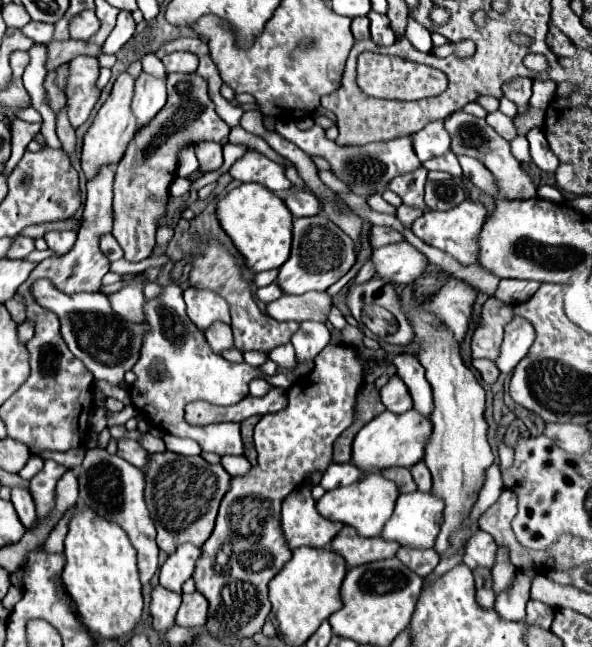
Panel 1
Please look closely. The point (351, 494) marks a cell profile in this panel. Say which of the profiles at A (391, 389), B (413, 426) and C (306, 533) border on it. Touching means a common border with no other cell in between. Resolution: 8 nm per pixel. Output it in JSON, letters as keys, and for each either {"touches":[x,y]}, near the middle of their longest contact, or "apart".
{"A":"apart","B":{"touches":[372,470]},"C":{"touches":[326,518]}}

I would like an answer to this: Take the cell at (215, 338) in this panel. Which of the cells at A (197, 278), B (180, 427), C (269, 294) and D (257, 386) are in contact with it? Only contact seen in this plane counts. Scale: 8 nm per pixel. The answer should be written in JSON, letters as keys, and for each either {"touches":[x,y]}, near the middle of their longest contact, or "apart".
{"A":{"touches":[232,335]},"B":{"touches":[209,345]},"C":"apart","D":"apart"}

